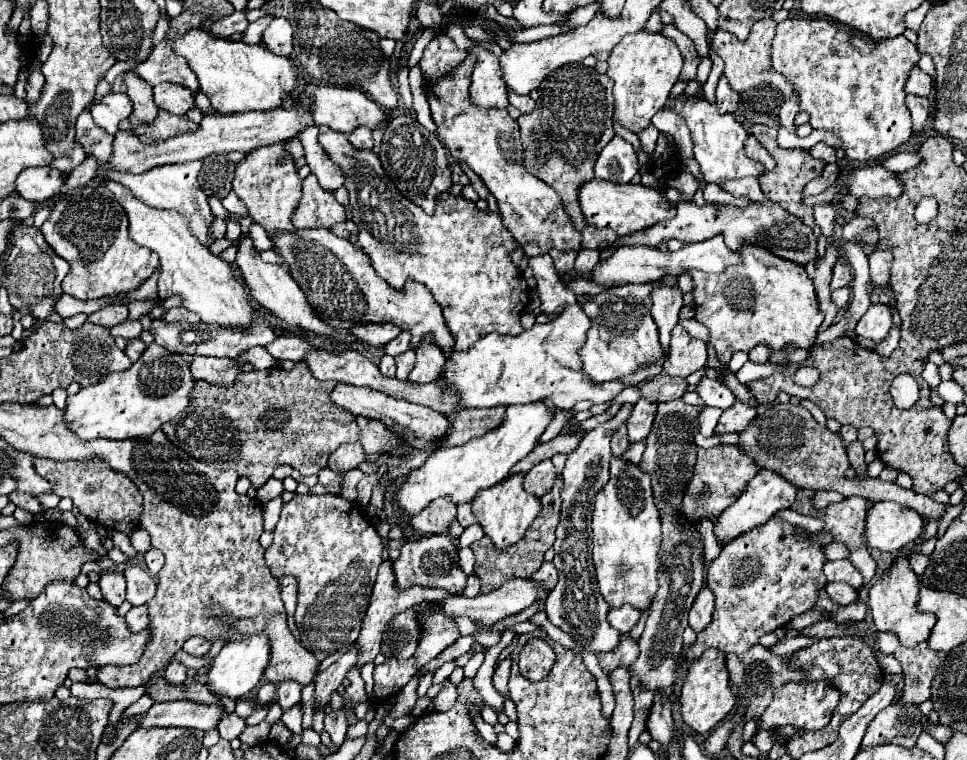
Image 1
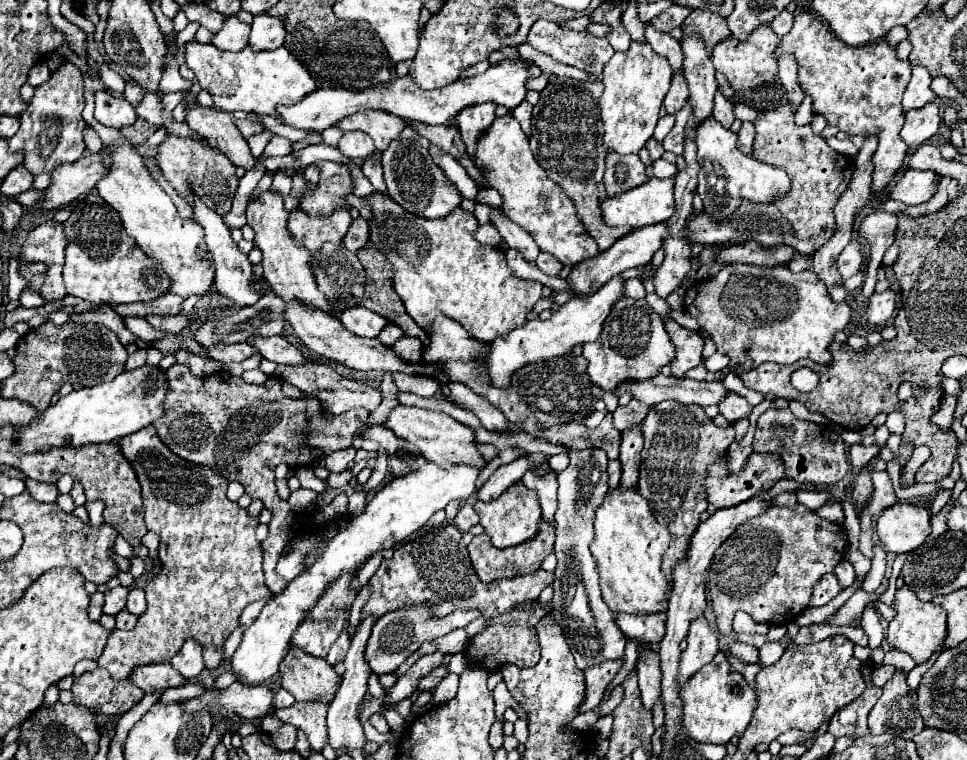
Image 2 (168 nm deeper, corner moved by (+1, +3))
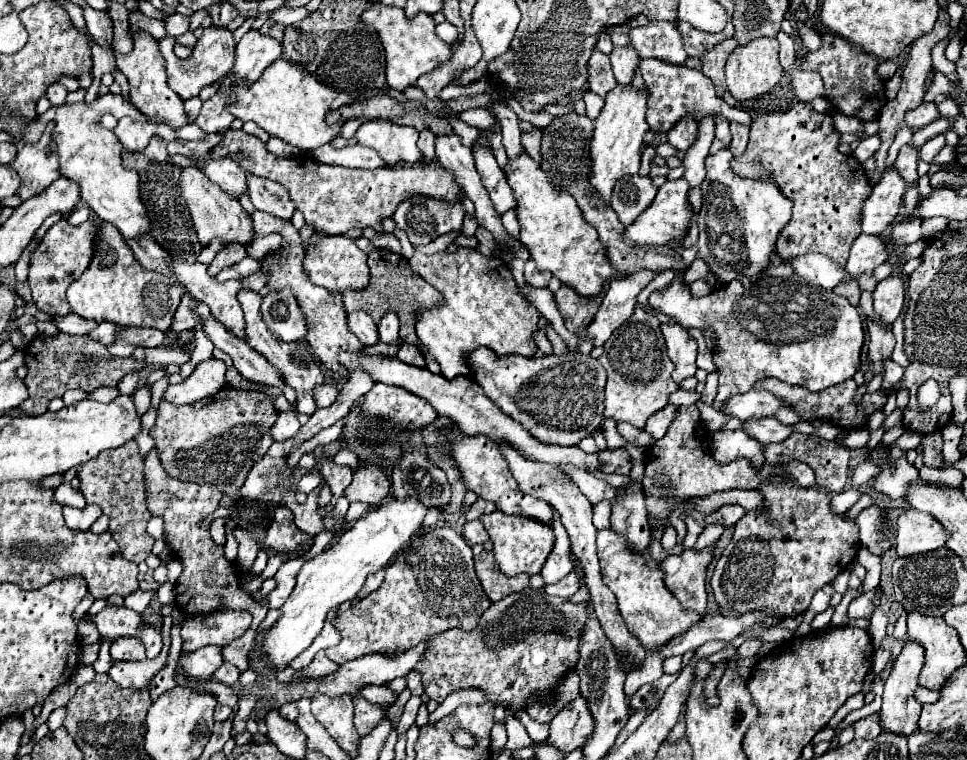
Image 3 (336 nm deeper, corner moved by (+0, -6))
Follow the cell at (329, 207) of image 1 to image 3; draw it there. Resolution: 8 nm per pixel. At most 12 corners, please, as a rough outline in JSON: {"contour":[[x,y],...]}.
{"contour":[[344,235],[304,257],[308,277],[330,293],[362,291],[366,253]]}

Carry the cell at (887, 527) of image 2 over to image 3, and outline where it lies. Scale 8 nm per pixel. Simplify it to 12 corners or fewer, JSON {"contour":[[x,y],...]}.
{"contour":[[916,509],[898,517],[896,555],[946,545],[946,529]]}

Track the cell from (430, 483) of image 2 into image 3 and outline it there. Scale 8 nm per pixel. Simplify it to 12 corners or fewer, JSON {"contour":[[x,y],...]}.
{"contour":[[388,501],[306,561],[266,633],[284,669],[416,537],[428,507]]}

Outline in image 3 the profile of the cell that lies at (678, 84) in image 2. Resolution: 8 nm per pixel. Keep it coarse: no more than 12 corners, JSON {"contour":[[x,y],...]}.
{"contour":[[682,119],[668,133],[678,151],[694,143],[698,123]]}

